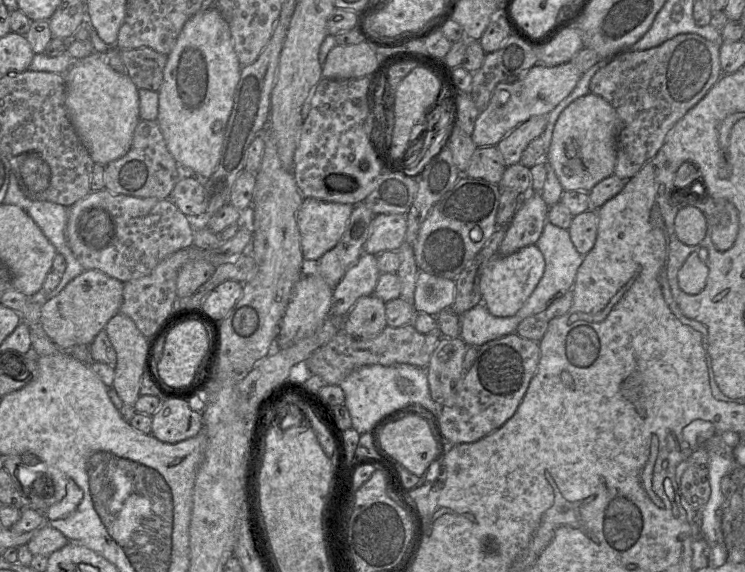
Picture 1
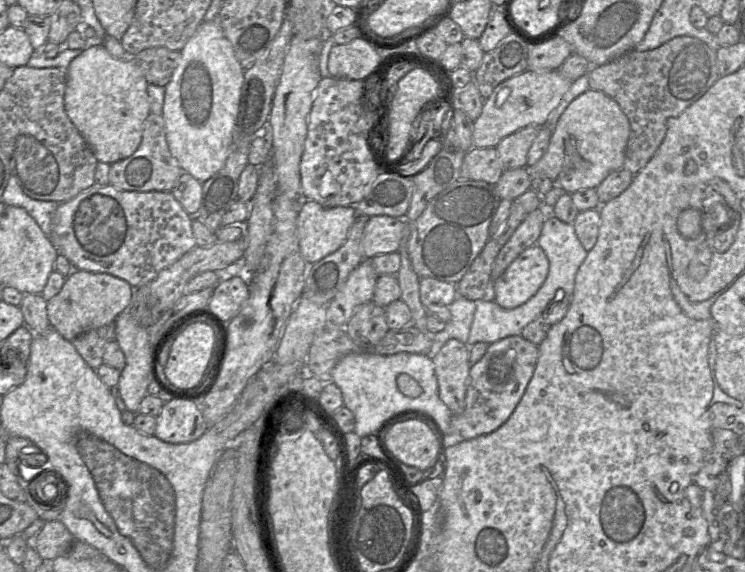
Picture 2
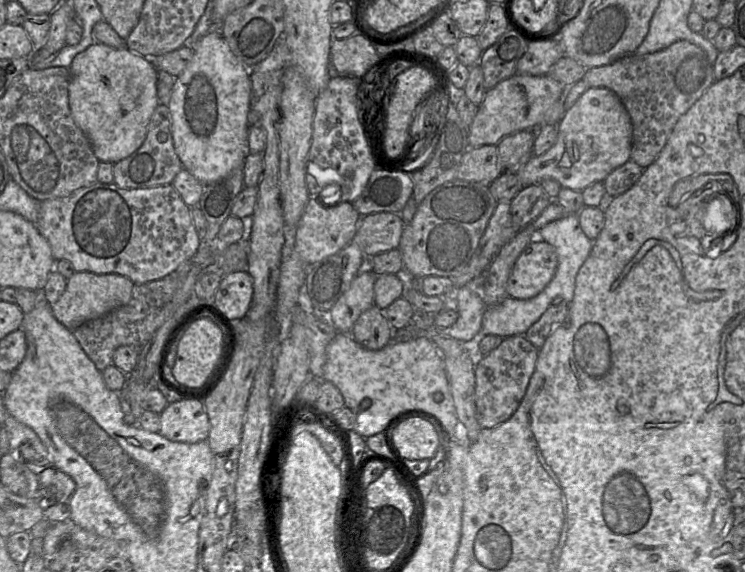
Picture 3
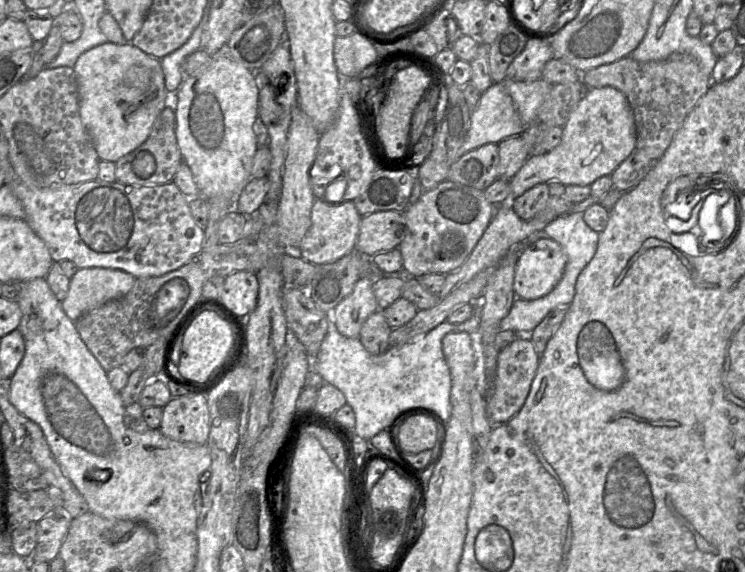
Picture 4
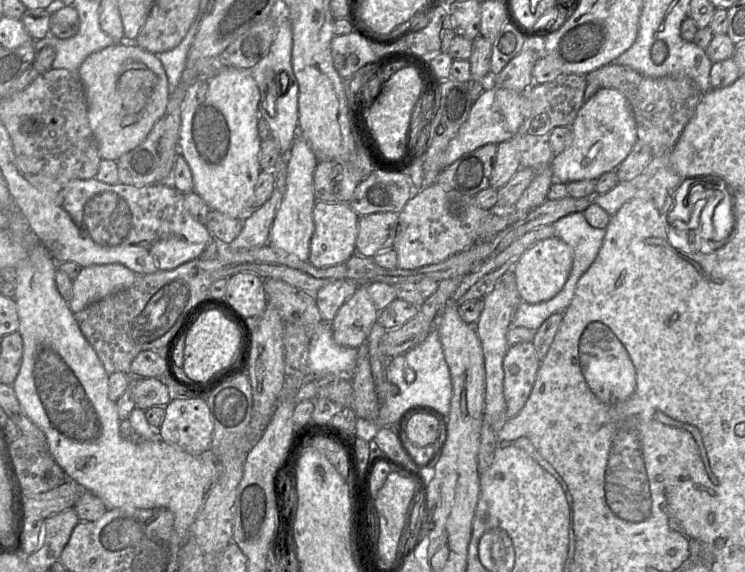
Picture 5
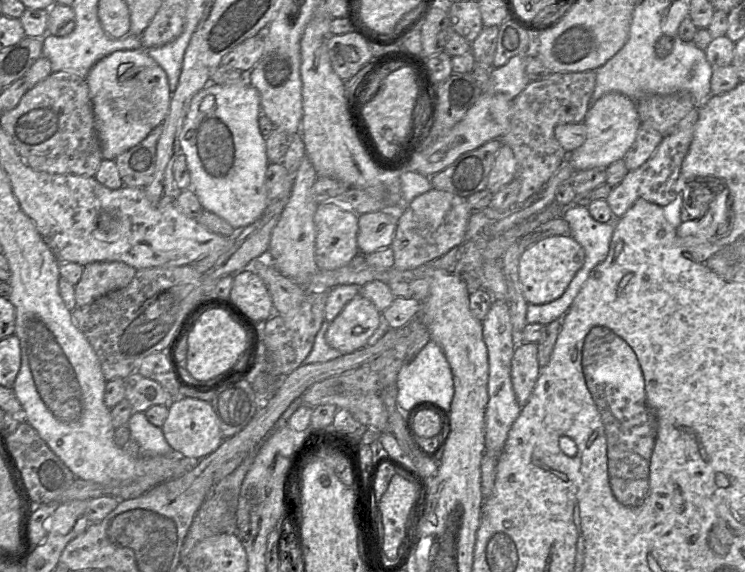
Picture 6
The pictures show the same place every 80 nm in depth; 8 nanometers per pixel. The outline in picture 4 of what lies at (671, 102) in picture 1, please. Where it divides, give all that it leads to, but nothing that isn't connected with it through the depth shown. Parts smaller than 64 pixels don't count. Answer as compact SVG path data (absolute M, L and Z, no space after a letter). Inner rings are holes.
M674 53L664 61L639 62L627 56L581 73L588 88L610 86L627 98L634 114L636 149L644 151L651 162L656 162L669 147L672 138L698 100L708 91L712 81L689 54Z

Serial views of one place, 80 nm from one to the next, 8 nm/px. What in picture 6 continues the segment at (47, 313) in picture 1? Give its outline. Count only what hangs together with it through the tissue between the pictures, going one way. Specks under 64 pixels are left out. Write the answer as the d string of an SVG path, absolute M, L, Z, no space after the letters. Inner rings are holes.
M121 261L87 264L83 268L81 279L74 286L77 306L91 304L112 291L125 288L133 280L136 271Z

